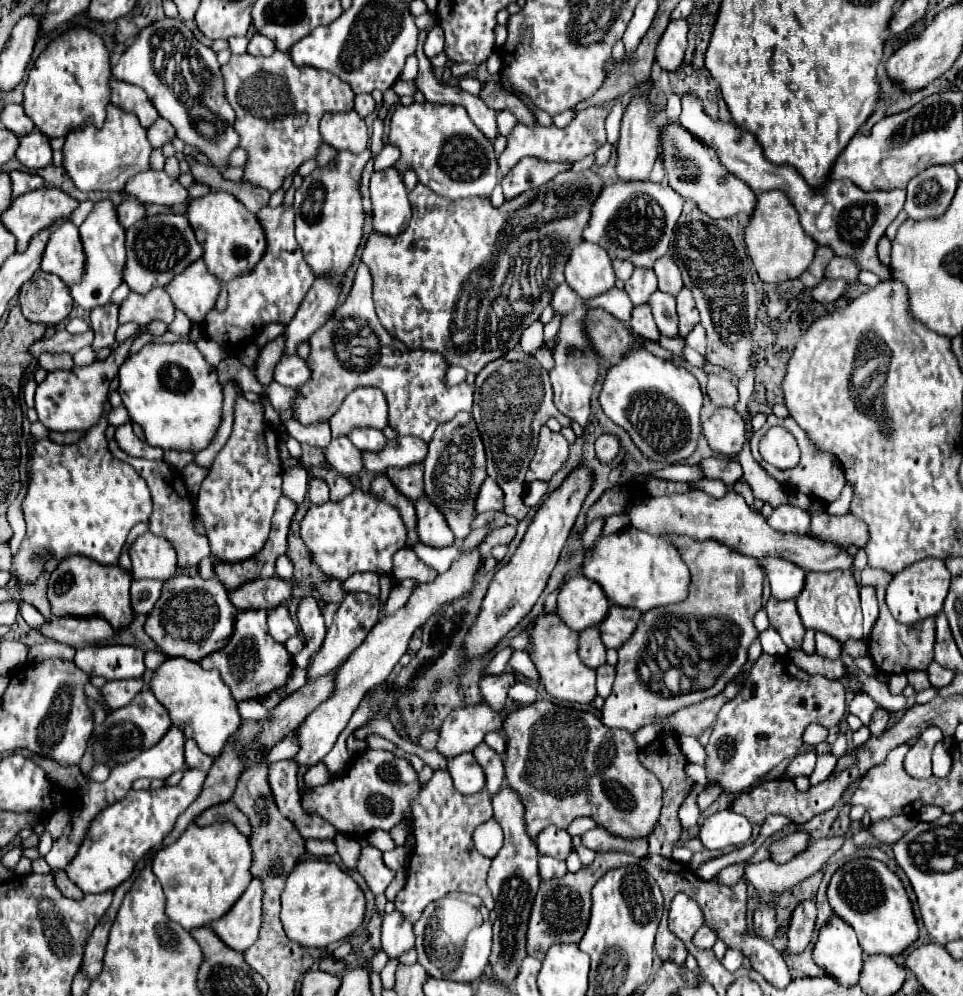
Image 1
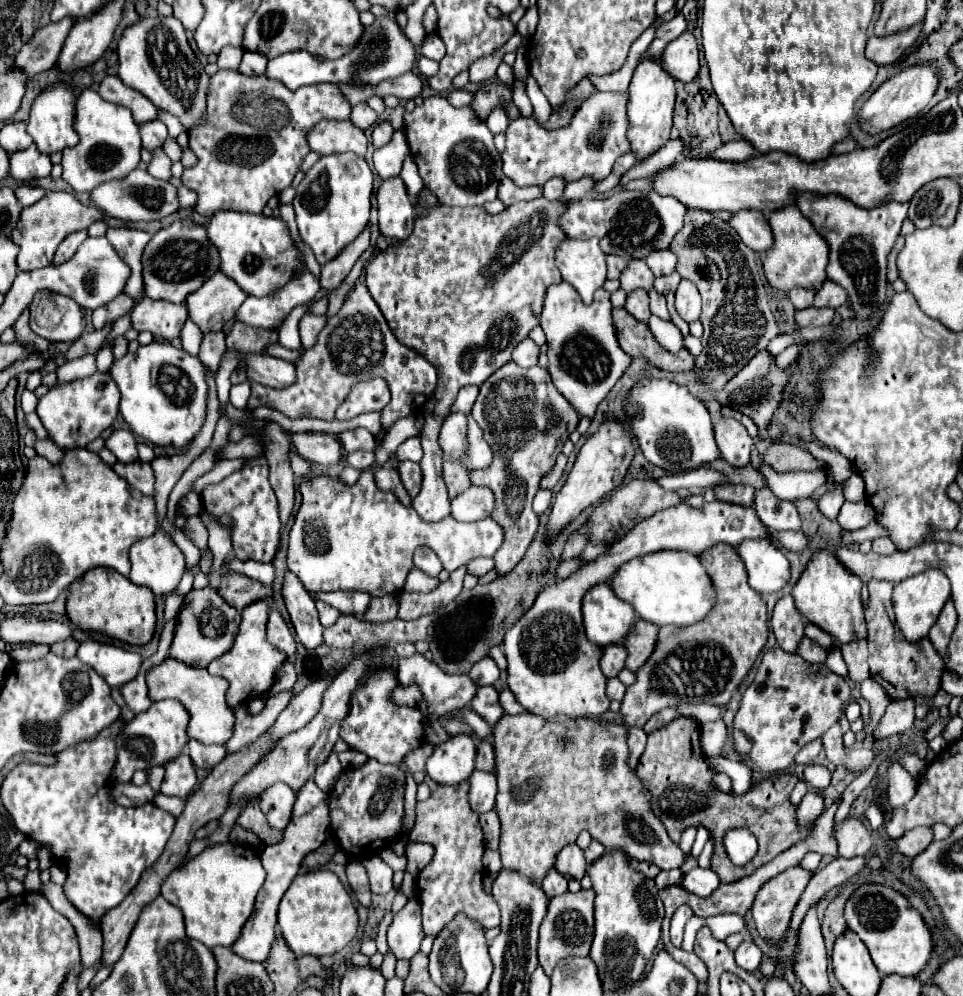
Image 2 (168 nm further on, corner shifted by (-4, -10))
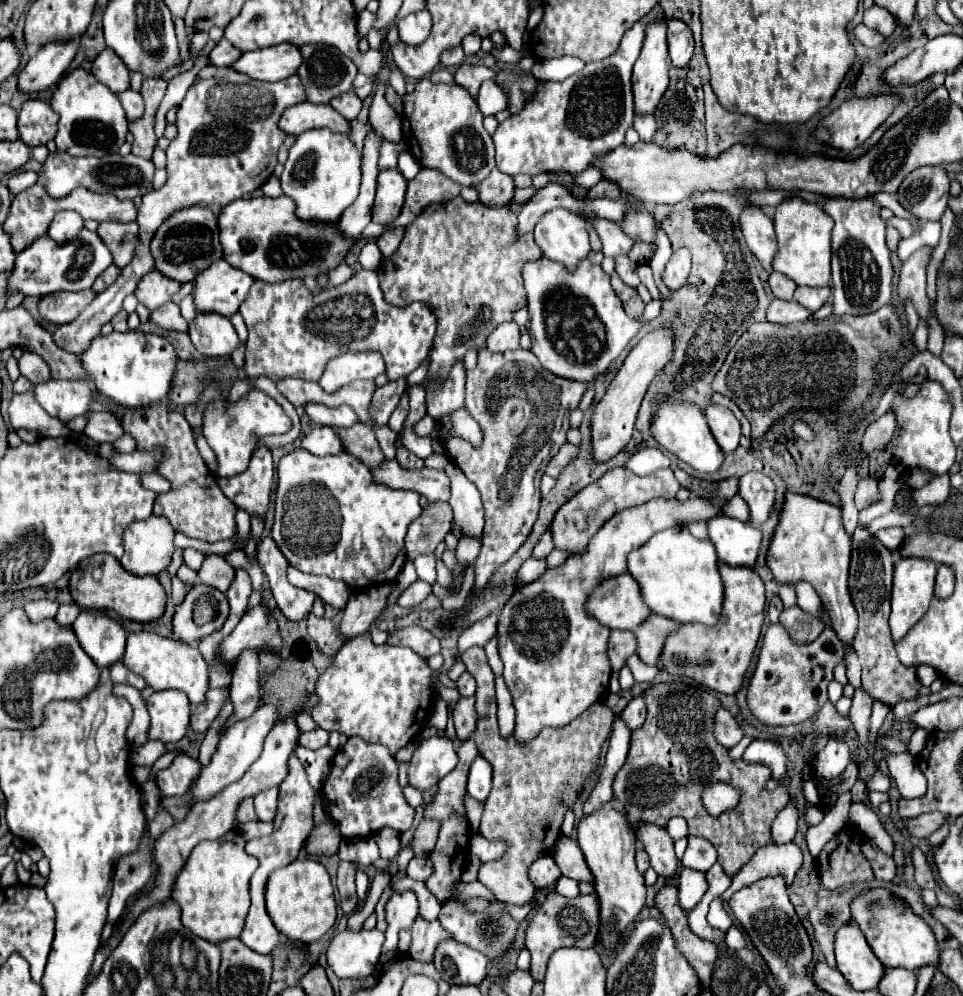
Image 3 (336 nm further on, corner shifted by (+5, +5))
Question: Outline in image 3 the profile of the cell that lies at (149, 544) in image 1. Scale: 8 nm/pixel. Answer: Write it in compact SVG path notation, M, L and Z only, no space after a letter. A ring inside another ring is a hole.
M151 515L143 521L133 521L123 531L125 555L121 565L135 575L157 575L167 569L173 547L173 529L165 517Z

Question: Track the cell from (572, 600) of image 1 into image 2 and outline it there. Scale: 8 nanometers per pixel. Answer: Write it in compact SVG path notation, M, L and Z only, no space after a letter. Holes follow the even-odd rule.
M608 584L592 586L582 600L584 630L590 642L598 646L622 644L634 624L634 610L616 598Z

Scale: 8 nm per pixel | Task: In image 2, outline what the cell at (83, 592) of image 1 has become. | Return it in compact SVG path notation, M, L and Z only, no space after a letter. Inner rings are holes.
M92 568L68 588L66 614L80 630L94 630L128 644L146 644L156 626L154 594L110 568Z

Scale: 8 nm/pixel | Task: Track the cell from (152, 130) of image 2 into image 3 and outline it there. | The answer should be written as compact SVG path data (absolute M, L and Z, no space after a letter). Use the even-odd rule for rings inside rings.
M125 89L123 93L117 93L125 113L127 113L127 119L133 121L133 119L139 119L143 115L143 97L133 91L133 89Z

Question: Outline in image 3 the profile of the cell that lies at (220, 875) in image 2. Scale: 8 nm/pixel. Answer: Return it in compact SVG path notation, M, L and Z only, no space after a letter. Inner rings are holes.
M229 831L215 841L201 841L191 851L173 887L173 901L181 907L183 925L215 945L239 937L249 909L249 879L255 869L257 859L245 853L245 839L239 831Z

